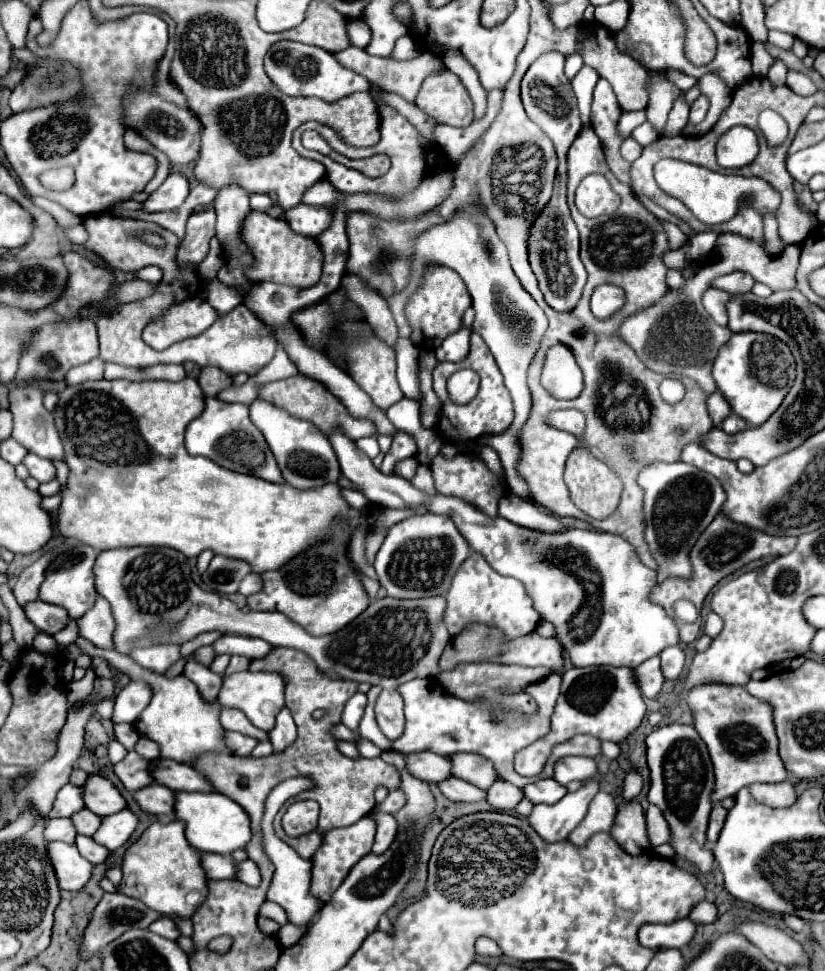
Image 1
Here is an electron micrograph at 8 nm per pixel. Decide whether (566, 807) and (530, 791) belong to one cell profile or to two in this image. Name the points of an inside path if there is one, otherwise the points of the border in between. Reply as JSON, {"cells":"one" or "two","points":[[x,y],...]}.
{"cells":"two","points":[[534,805],[551,805],[555,802],[559,802],[559,800],[561,800],[563,796],[567,795],[568,791]]}

